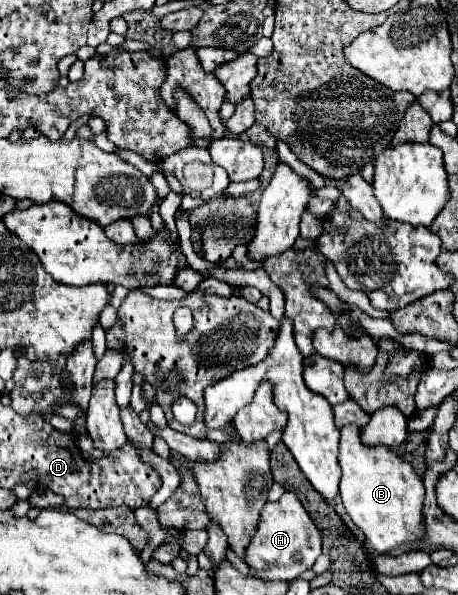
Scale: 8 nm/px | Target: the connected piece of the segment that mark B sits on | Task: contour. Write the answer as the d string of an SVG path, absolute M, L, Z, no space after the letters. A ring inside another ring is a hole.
M343 427L341 431L341 445L339 445L339 465L341 465L341 485L339 485L339 495L345 505L347 515L353 519L353 523L365 533L367 543L381 555L391 551L397 545L413 545L417 547L423 543L423 497L425 497L425 487L423 479L415 473L413 465L393 453L387 447L367 447L359 441L359 429L355 427Z

